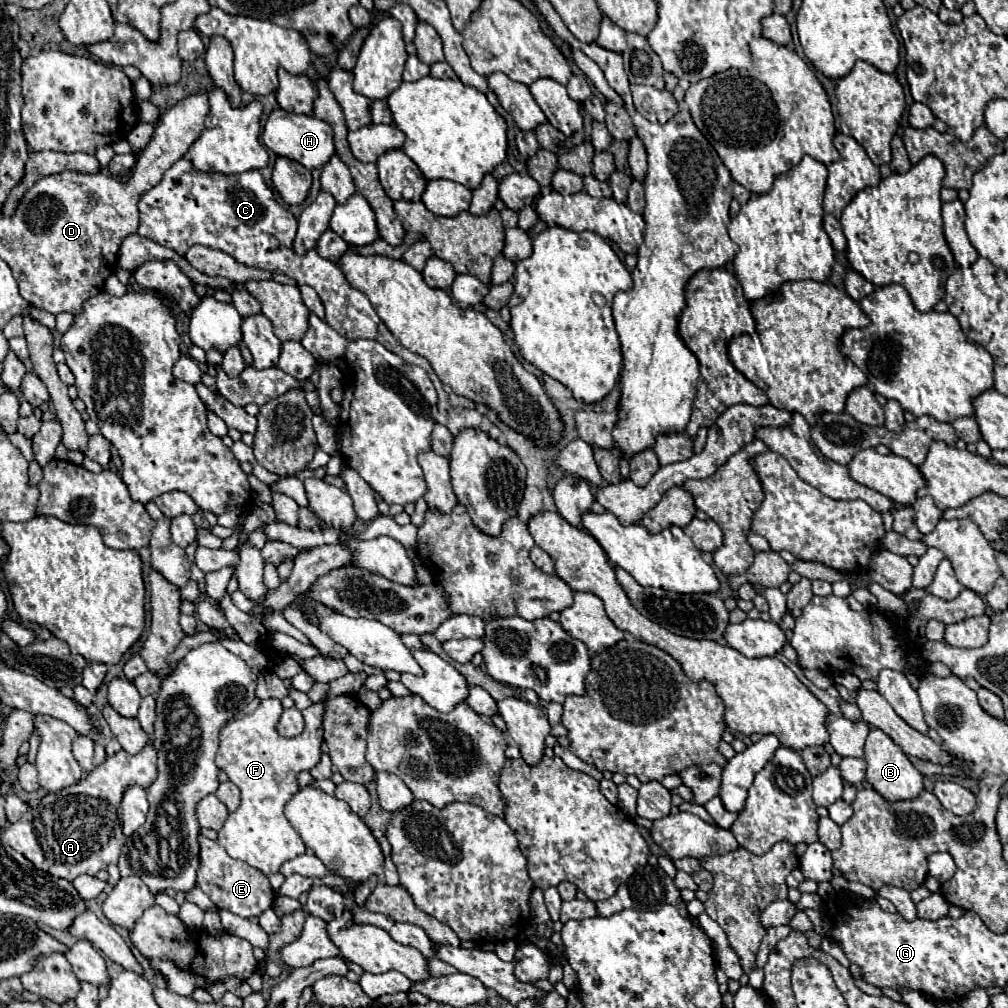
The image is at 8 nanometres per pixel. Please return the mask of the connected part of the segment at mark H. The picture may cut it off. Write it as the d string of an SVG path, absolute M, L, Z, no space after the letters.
M276 108L264 126L264 144L274 150L278 156L290 158L300 162L302 166L306 166L308 170L314 168L322 168L330 156L334 154L334 140L332 140L332 126L314 118L314 116L300 116L300 114L292 114L286 112L282 108Z

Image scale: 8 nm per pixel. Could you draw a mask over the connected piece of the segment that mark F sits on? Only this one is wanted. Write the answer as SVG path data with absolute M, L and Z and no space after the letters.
M278 698L262 700L260 706L234 722L228 722L220 730L220 748L216 756L216 766L224 770L242 792L242 802L236 812L228 814L222 830L218 832L218 844L236 860L250 864L252 868L274 874L278 868L300 854L306 846L300 834L284 816L284 806L300 790L298 774L312 770L320 762L322 746L322 714L324 704L312 704L304 710L306 728L302 736L284 738L278 734L278 720L282 716L282 704Z

